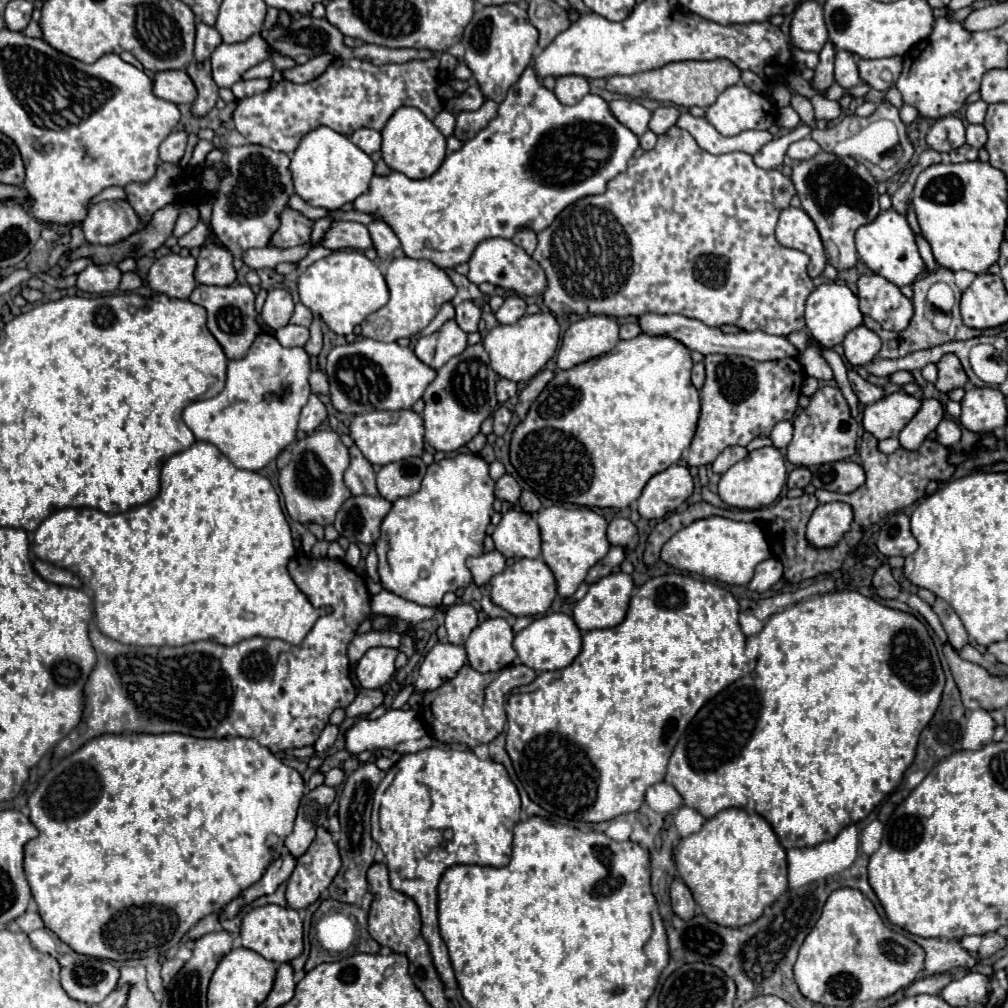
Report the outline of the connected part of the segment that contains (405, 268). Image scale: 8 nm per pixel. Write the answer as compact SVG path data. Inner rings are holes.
M408 256L394 258L386 272L386 284L390 288L390 300L380 310L372 312L360 326L362 336L380 342L396 342L398 338L412 338L440 312L442 304L456 296L456 286L448 274L430 260L414 260Z

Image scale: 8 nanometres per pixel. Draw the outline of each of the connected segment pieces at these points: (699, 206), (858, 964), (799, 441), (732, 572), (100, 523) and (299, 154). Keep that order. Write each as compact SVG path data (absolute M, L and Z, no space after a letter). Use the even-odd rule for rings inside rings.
M672 126L666 134L658 136L658 144L654 150L644 152L638 158L630 158L628 168L608 182L606 192L596 194L596 196L586 196L586 198L580 198L578 202L570 204L556 216L556 220L546 230L542 230L538 234L538 246L532 254L532 258L536 262L540 262L540 266L546 272L546 278L548 278L548 290L542 296L544 304L558 316L562 316L562 314L578 314L578 316L606 314L606 316L616 316L616 318L620 318L620 316L636 318L646 312L658 312L658 314L682 314L682 316L700 320L706 326L734 324L746 332L762 330L766 334L778 334L778 336L788 336L792 332L806 330L804 304L806 304L810 292L814 290L814 282L806 272L810 258L808 258L808 254L804 254L800 250L784 248L782 244L778 244L778 240L774 236L778 216L786 206L790 206L790 200L794 194L796 194L796 190L794 190L794 184L790 182L790 178L786 178L778 170L764 170L764 168L756 166L750 154L730 152L730 154L714 156L710 152L704 152L688 132Z
M854 888L834 890L820 920L806 936L794 980L800 992L824 1006L852 1006L864 1000L882 1000L912 984L924 970L924 950L910 938L884 926L874 904Z
M822 386L810 398L810 404L800 410L794 418L794 438L788 444L786 458L794 466L814 466L826 462L838 462L854 454L856 450L856 430L858 422L850 416L850 408L836 386Z
M708 516L678 530L662 546L660 558L676 570L700 574L726 584L748 584L756 564L770 558L770 546L756 522L736 522L720 516Z
M194 442L188 450L174 454L164 466L162 466L162 476L160 476L160 492L158 496L148 502L138 506L136 510L130 510L128 514L106 514L96 508L62 508L50 514L34 532L34 542L32 550L40 560L50 562L54 566L66 568L74 572L82 584L92 590L94 594L94 614L96 614L96 624L100 632L110 636L112 640L118 640L122 644L136 644L136 646L180 646L180 644L190 644L198 640L214 640L224 646L232 646L244 638L252 636L264 636L264 638L280 638L288 640L290 644L298 644L312 628L312 624L320 618L320 612L310 604L310 600L298 590L294 580L288 574L288 560L294 556L294 544L292 544L292 534L290 526L282 514L278 494L274 492L272 484L268 478L260 476L258 472L250 470L240 470L236 468L214 444L210 442Z
M320 126L308 132L308 136L304 136L304 140L298 144L290 162L290 170L296 194L302 200L306 200L310 206L338 210L360 194L368 192L370 178L374 176L374 162L346 136L330 130L328 126Z

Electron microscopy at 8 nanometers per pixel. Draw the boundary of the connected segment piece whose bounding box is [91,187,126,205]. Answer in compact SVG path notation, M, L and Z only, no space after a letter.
M110 187L103 190L98 196L94 197L91 200L91 205L97 204L101 201L106 200L124 200L126 198L126 194L123 188L120 187Z

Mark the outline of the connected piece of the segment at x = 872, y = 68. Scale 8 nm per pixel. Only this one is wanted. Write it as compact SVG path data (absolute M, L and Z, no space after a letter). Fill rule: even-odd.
M878 58L878 60L858 60L860 78L868 82L874 90L888 90L896 84L902 72L902 58Z

